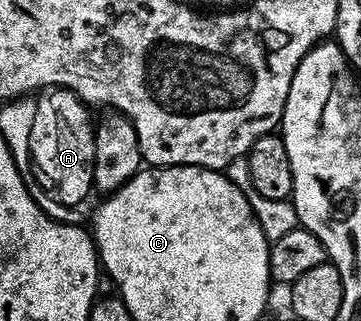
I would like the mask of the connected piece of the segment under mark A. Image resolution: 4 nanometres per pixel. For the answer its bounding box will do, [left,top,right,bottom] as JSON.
[31,89,95,207]

